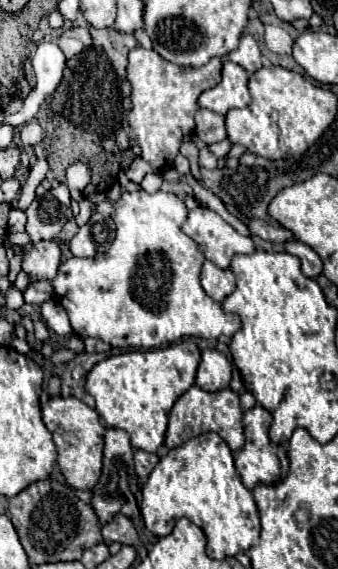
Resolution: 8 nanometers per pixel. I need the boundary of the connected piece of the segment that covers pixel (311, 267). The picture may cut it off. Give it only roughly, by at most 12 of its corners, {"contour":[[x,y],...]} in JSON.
{"contour":[[292,239],[284,251],[296,255],[302,273],[316,279],[322,273],[320,257],[304,243]]}

